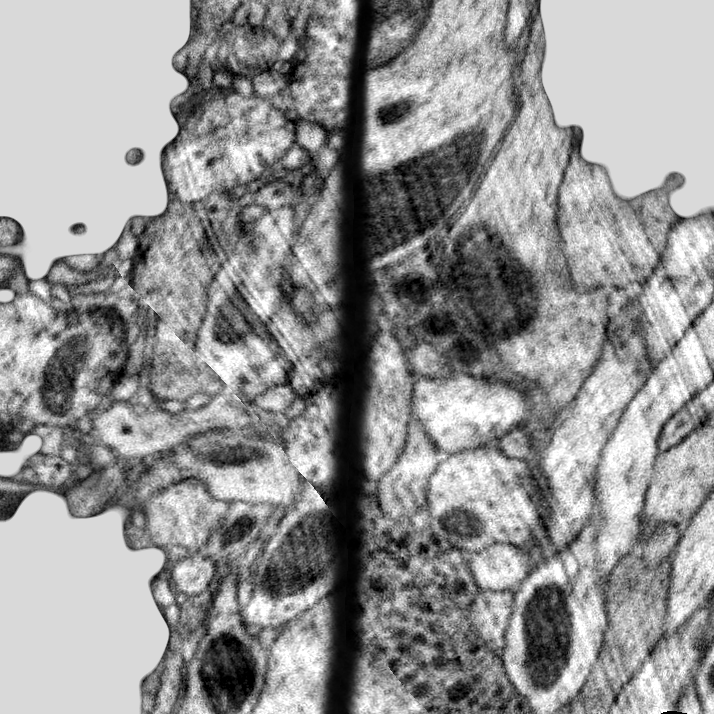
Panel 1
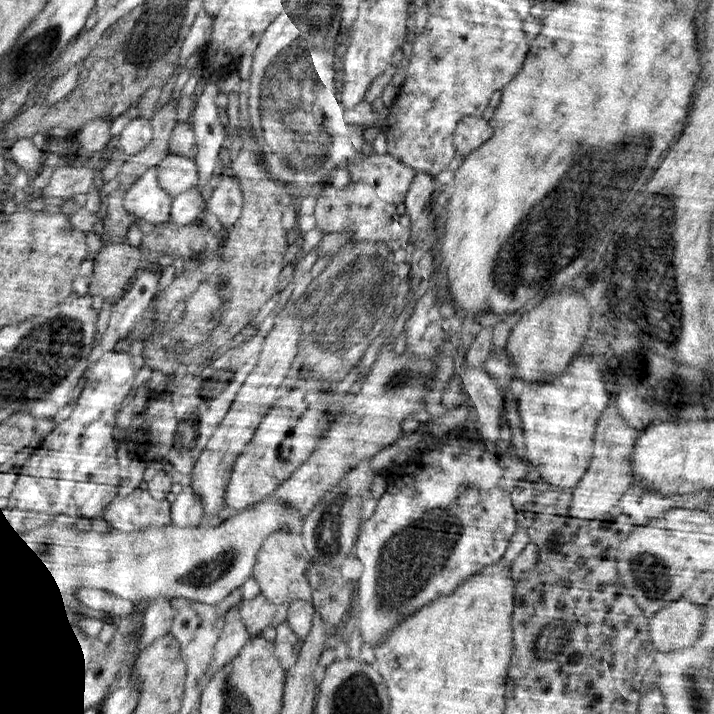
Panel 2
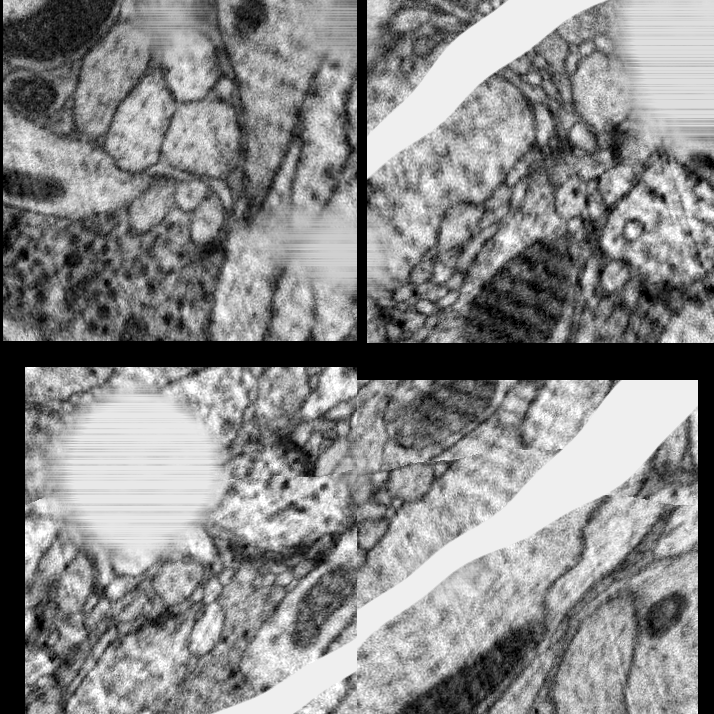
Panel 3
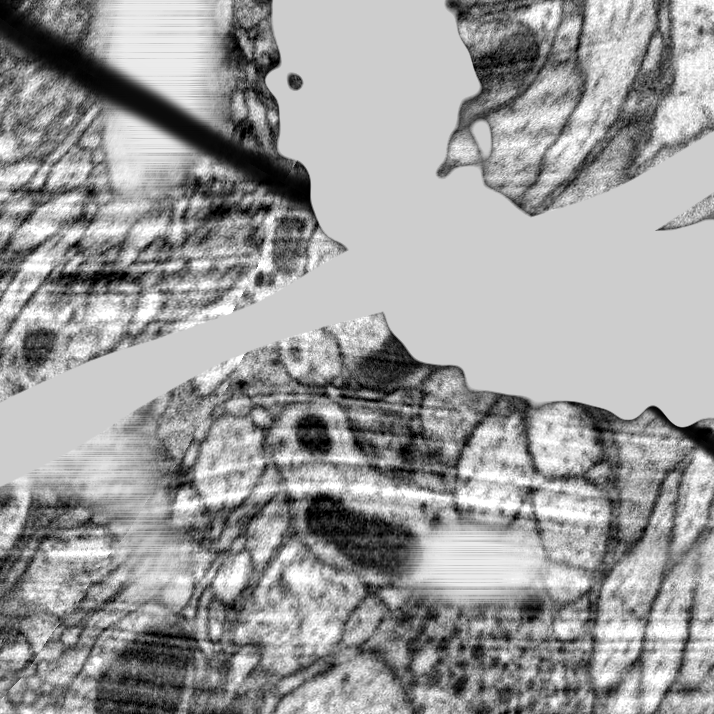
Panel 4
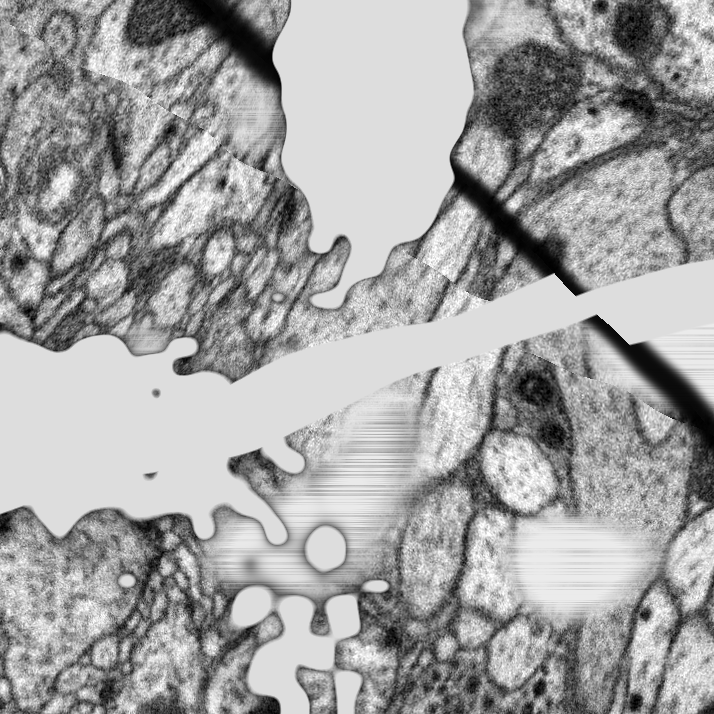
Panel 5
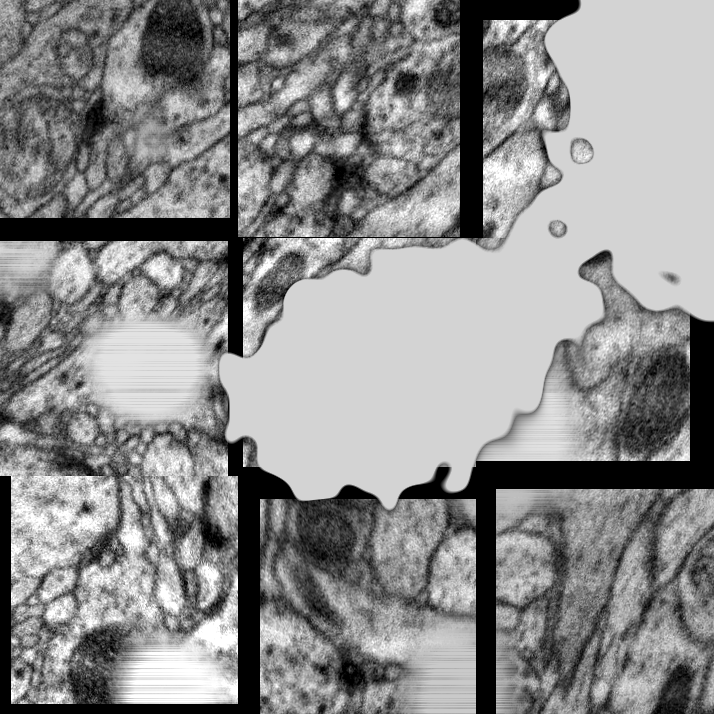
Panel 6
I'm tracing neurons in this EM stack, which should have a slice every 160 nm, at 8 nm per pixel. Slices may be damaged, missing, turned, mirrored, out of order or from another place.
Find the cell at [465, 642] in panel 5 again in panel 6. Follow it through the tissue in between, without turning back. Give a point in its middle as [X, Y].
[390, 629]

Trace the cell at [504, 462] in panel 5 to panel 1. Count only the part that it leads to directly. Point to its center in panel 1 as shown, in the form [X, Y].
[463, 413]

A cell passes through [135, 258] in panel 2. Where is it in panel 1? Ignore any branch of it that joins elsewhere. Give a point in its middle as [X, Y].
[0, 238]

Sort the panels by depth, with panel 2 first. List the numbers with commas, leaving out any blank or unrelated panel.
2, 1, 4, 3, 6, 5

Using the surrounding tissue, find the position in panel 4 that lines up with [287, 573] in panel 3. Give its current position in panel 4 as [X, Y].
[239, 213]

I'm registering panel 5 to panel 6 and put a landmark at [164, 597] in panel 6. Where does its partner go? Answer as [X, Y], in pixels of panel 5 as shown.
[198, 639]

